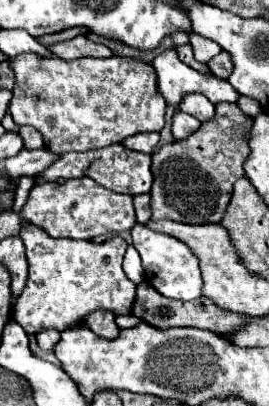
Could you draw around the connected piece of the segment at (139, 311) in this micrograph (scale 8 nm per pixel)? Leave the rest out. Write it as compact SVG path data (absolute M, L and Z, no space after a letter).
M142 281L136 287L136 299L134 299L132 315L138 317L144 323L156 327L156 329L198 327L198 329L206 329L206 331L212 331L212 333L226 333L226 331L232 331L234 327L240 327L240 325L250 321L250 317L242 317L238 313L226 313L224 309L218 309L216 305L210 303L208 297L200 297L200 299L194 299L194 301L178 301L178 299L162 297L148 281Z

